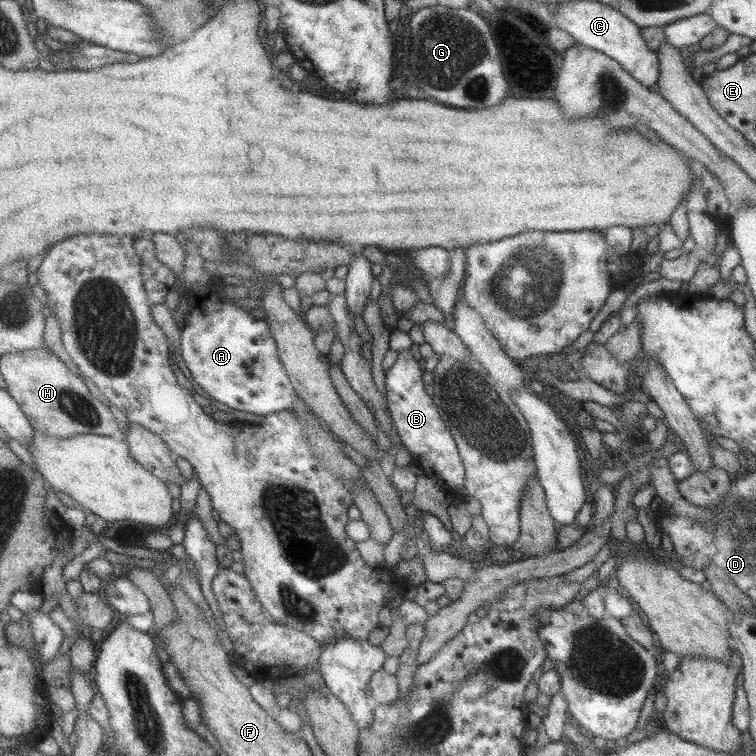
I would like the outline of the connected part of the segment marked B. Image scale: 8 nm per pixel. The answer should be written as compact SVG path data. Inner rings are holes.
M409 349L397 351L395 362L391 364L391 368L385 370L384 374L388 414L402 446L411 454L413 462L421 468L424 475L434 480L450 500L464 501L467 497L463 486L464 466L458 456L458 448L449 429L441 420L433 399L423 389L425 386L421 374L423 374L422 363L411 356Z

